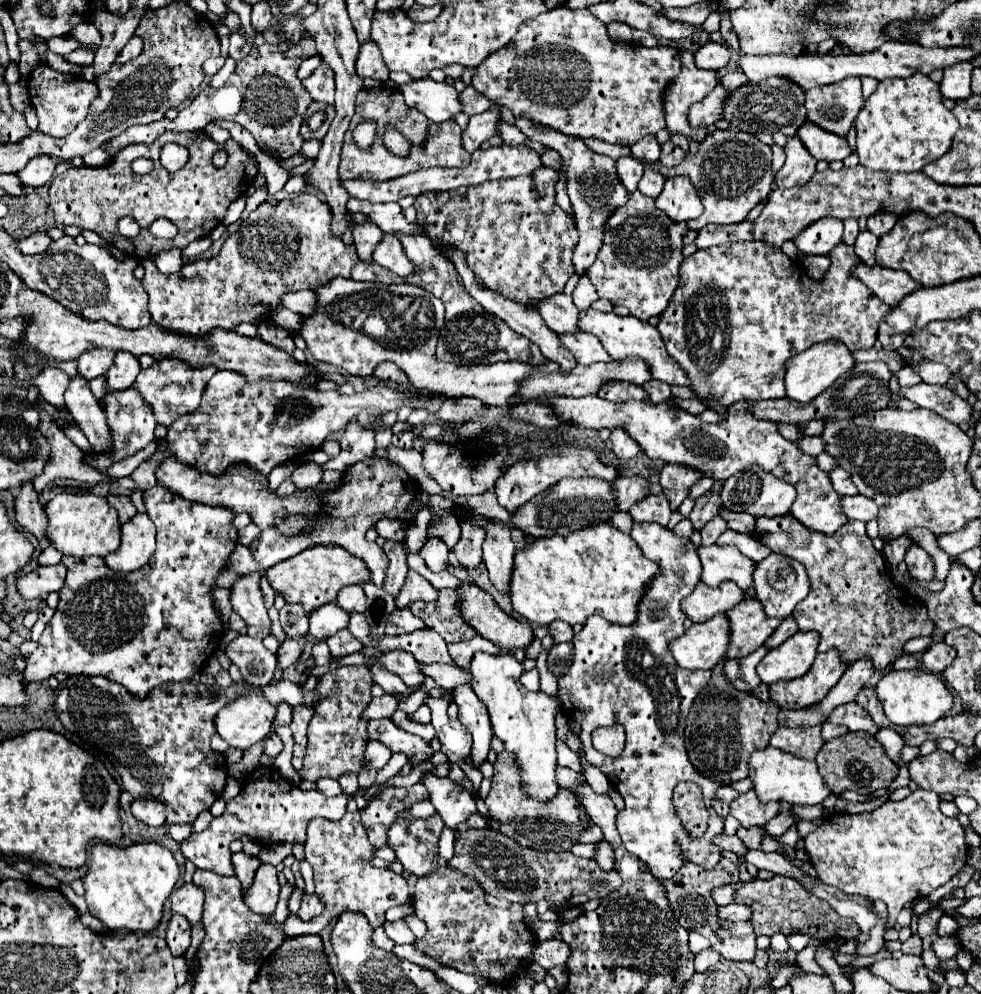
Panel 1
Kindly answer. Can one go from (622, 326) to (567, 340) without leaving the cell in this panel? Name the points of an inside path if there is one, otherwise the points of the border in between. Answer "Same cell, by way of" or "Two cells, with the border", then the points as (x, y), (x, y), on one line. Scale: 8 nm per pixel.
Two cells, with the border (581, 330), (600, 339), (604, 349), (615, 360)

